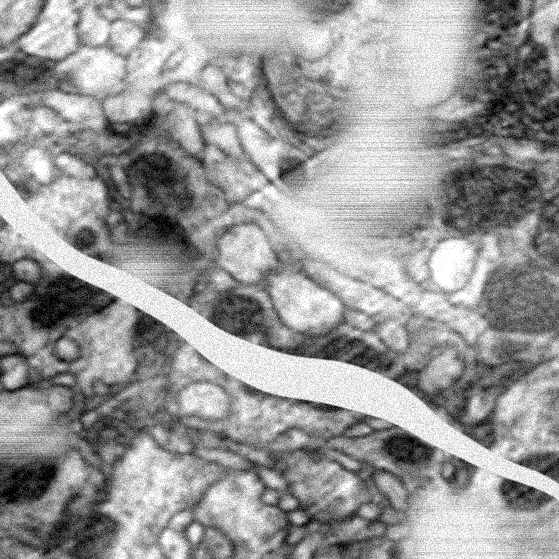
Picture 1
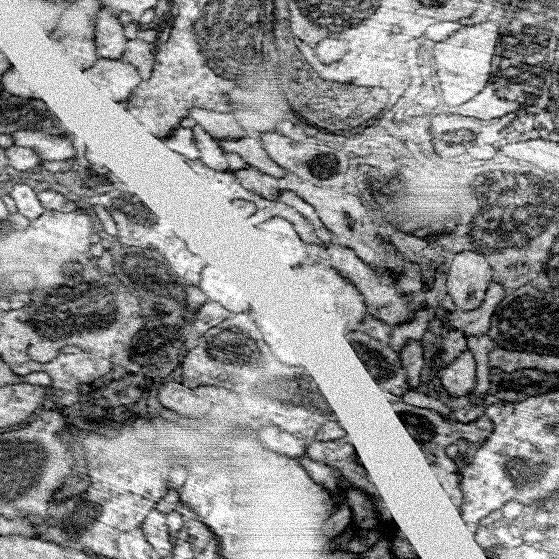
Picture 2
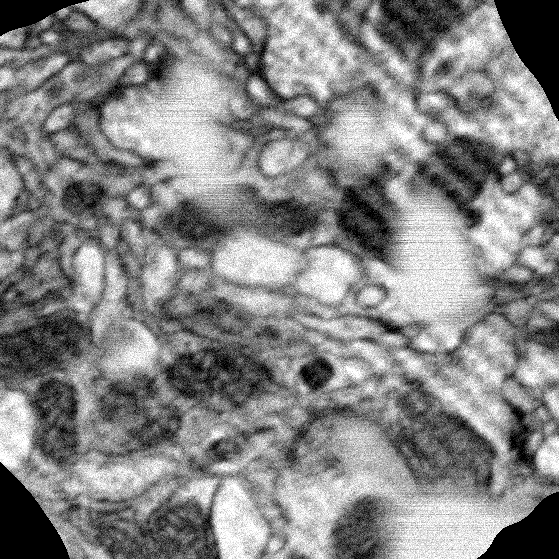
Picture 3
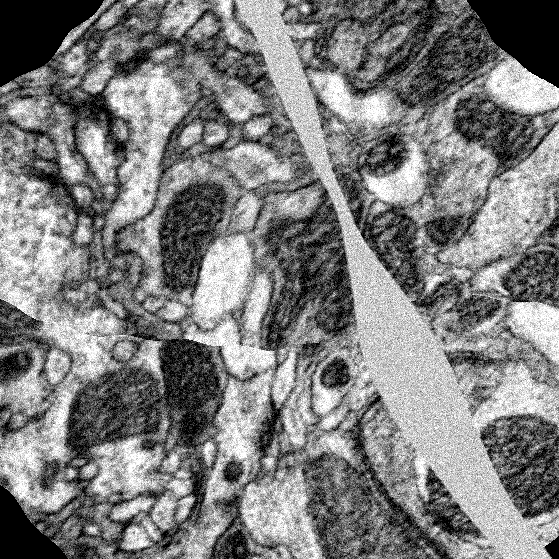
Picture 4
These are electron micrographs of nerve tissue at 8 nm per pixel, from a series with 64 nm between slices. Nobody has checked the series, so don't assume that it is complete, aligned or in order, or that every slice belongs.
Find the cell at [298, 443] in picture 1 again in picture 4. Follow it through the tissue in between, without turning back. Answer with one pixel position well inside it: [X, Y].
[190, 135]

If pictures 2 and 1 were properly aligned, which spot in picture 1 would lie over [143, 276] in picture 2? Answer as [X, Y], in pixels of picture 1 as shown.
[155, 244]

